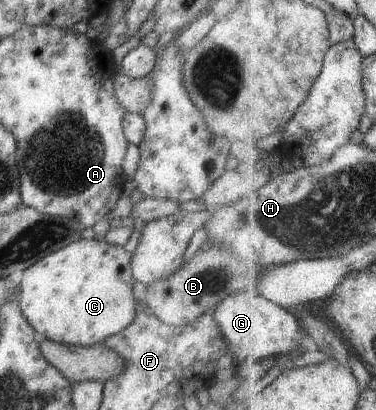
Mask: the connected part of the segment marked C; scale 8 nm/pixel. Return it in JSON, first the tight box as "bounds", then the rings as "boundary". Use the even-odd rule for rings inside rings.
{"bounds":[18,235,134,347],"boundary":[[[86,235],[56,252],[47,254],[18,275],[19,309],[39,338],[72,346],[87,347],[98,343],[124,328],[134,316],[132,295],[131,254],[120,245]]]}

